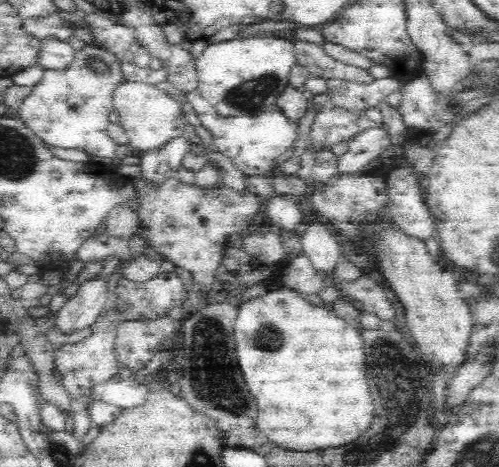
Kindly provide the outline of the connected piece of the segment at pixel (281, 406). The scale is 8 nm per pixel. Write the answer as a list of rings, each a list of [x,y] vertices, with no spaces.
[[[283,286],[241,303],[234,321],[234,339],[244,382],[258,403],[257,429],[265,440],[284,450],[321,451],[352,443],[368,431],[375,413],[366,377],[363,339],[360,332],[336,312],[314,306],[297,291]]]

